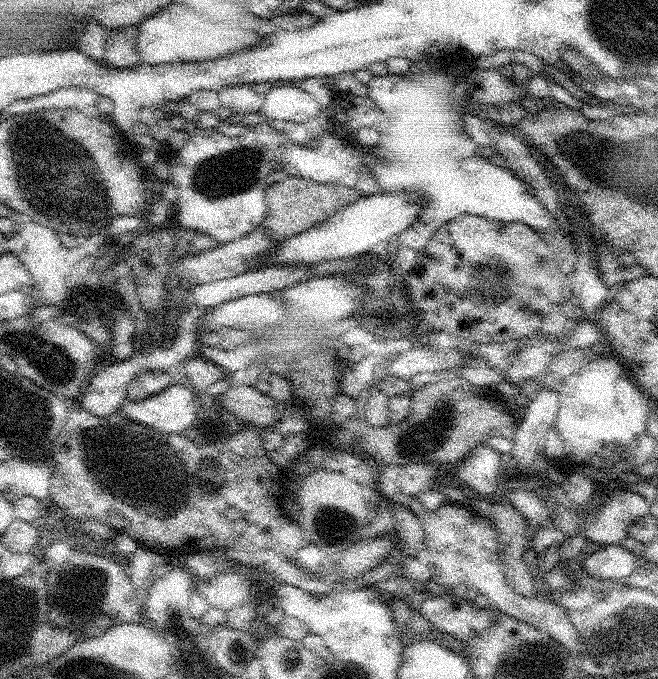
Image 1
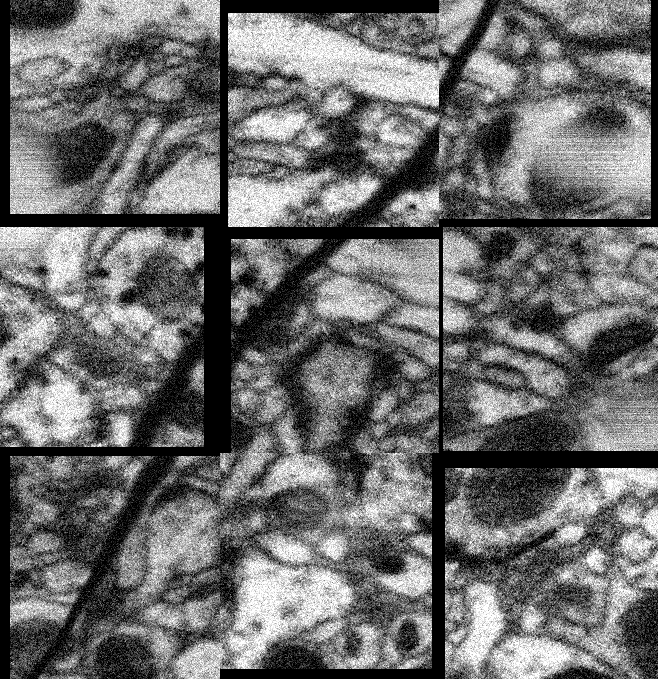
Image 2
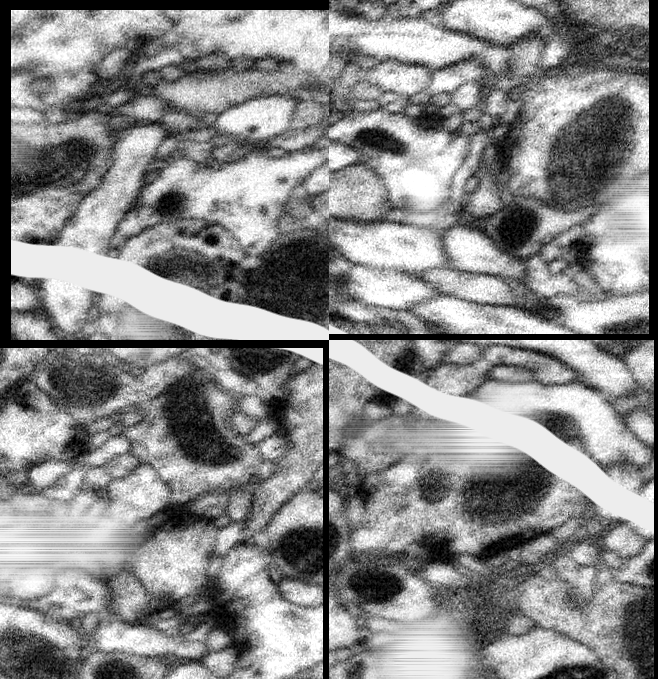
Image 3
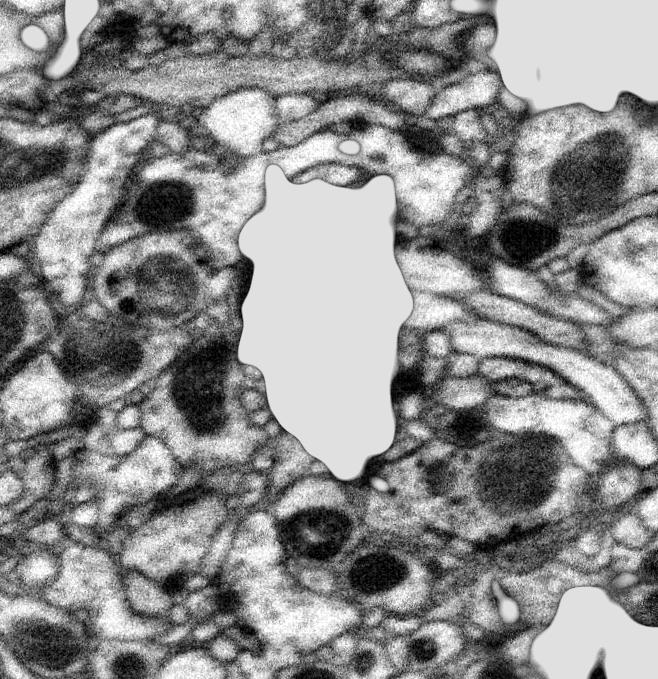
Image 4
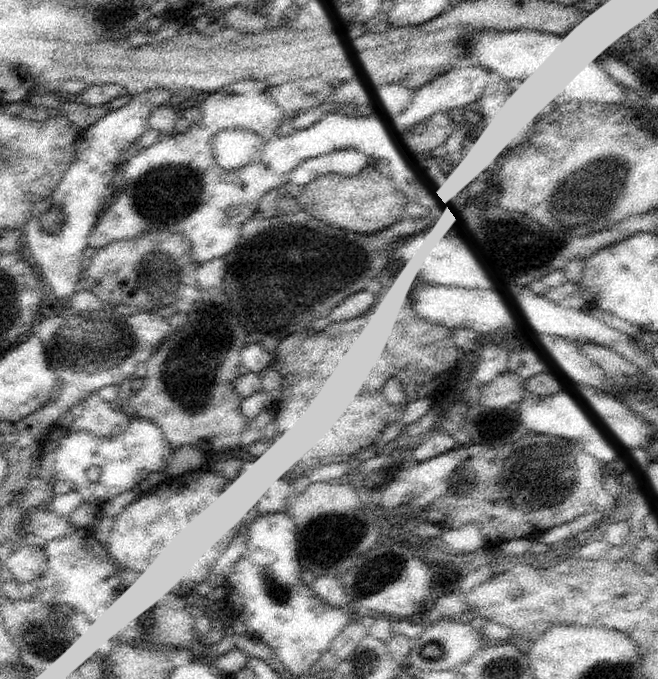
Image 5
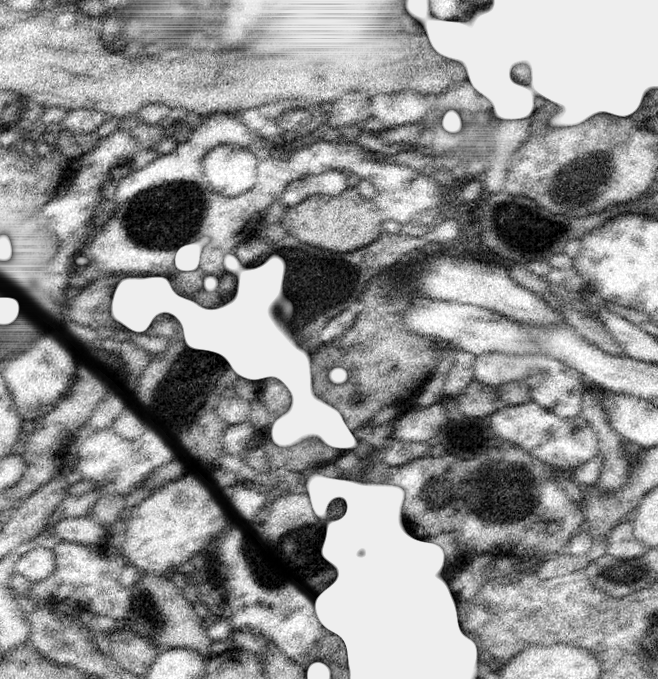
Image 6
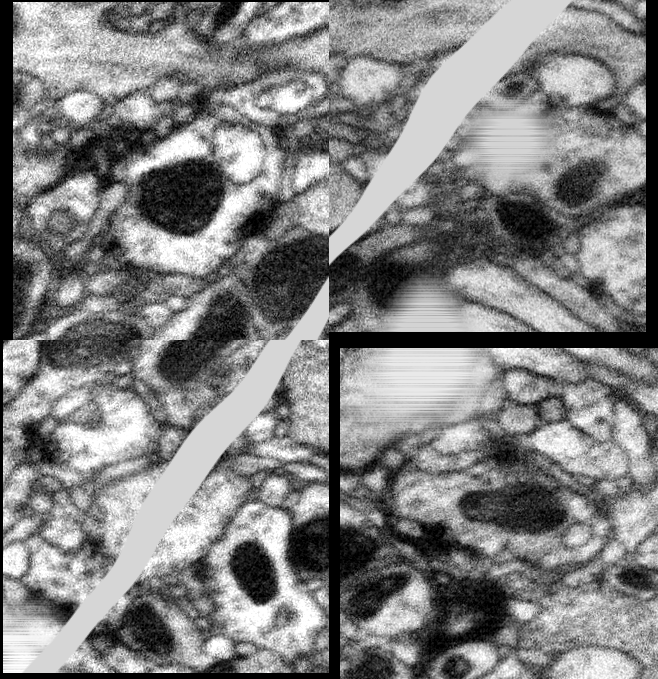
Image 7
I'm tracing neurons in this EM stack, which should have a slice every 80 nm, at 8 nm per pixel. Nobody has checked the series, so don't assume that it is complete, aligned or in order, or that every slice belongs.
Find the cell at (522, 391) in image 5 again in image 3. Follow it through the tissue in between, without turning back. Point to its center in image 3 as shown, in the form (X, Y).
(447, 382)

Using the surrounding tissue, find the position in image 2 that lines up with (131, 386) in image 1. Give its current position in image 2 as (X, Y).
(522, 377)

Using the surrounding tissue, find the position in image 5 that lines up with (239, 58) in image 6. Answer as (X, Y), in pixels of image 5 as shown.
(254, 36)

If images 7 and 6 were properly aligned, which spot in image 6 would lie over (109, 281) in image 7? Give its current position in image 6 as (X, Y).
(88, 308)

